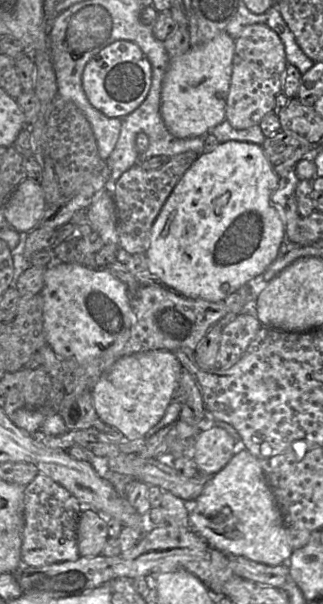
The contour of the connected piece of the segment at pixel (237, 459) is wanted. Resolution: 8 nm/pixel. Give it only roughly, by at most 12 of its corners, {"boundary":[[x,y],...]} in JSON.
{"boundary":[[241,447],[188,504],[190,528],[228,556],[293,552],[259,460]]}

